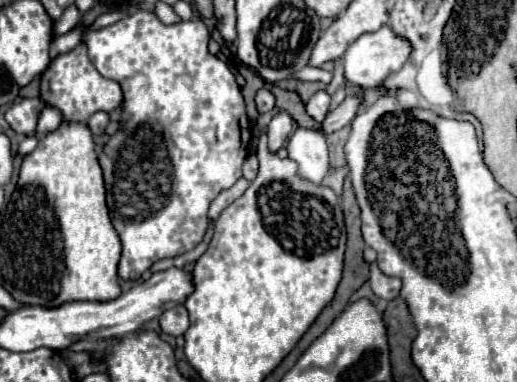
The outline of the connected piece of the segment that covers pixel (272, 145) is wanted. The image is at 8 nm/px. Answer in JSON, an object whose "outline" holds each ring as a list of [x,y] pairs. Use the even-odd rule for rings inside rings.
{"outline":[[[286,111],[278,113],[268,125],[268,149],[276,153],[280,147],[284,147],[290,137],[290,131],[292,131],[292,115]]]}

